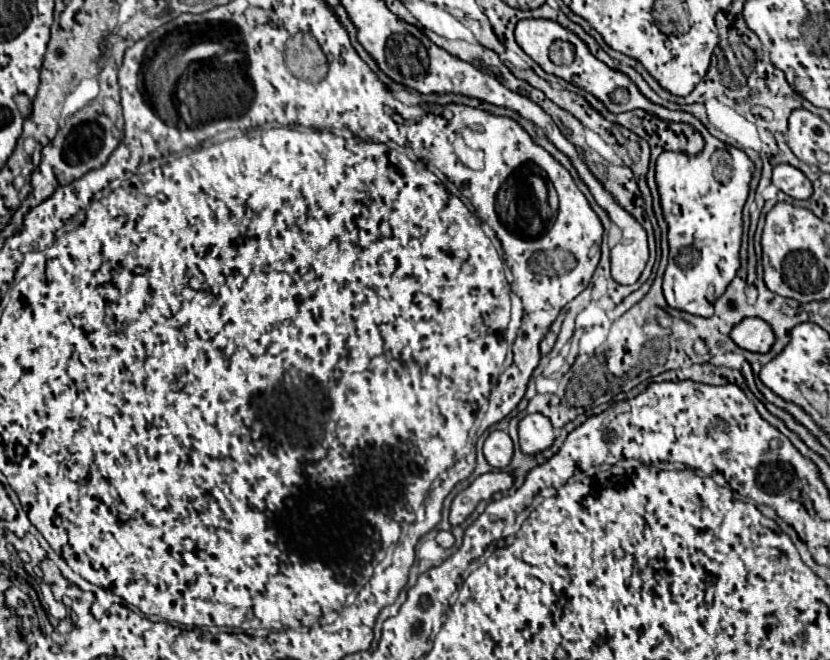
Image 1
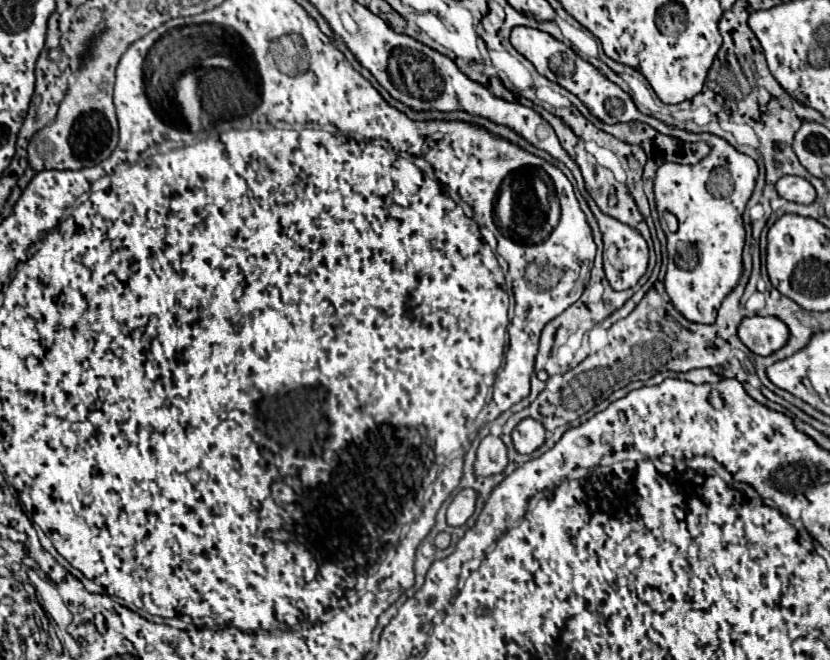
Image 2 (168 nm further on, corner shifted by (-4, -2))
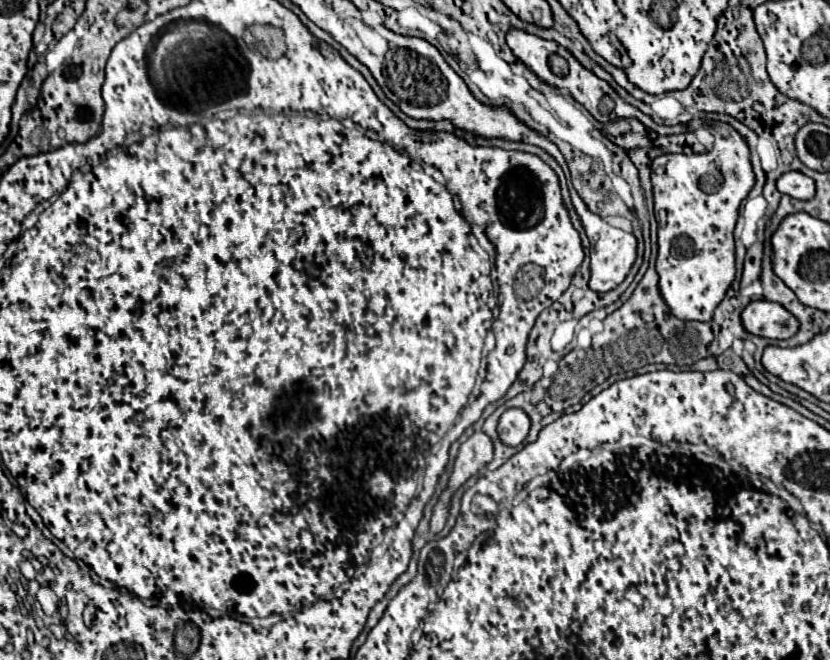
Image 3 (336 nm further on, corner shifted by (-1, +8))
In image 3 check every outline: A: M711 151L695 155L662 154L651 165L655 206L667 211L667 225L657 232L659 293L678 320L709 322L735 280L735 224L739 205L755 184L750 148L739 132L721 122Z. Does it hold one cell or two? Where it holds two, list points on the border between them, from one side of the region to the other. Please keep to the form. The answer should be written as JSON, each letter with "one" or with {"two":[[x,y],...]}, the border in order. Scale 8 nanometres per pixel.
{"A":"one"}

